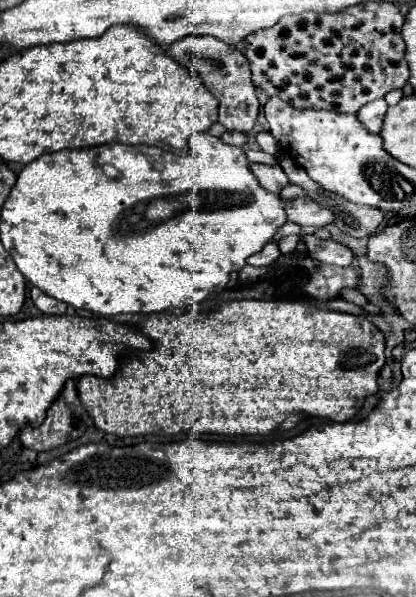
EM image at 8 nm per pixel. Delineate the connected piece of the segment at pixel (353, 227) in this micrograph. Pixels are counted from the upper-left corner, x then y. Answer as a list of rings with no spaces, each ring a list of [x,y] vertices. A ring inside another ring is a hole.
[[[284,156],[278,160],[278,164],[288,174],[290,184],[300,186],[308,198],[312,198],[314,202],[320,202],[320,206],[328,206],[328,210],[334,212],[334,226],[338,226],[344,234],[350,234],[356,238],[372,236],[382,224],[384,220],[382,210],[360,206],[360,204],[348,202],[346,198],[340,198],[338,194],[328,194],[328,190],[320,190],[316,182],[312,182],[308,174],[292,158]]]

